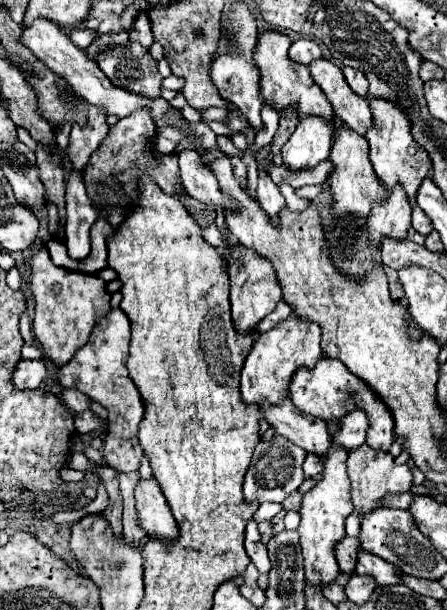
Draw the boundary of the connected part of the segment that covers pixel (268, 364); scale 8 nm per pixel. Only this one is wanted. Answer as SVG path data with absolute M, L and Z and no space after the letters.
M290 316L288 320L276 324L276 328L260 334L254 340L252 352L248 354L242 368L240 396L244 404L256 404L256 406L282 404L284 398L288 396L294 372L300 368L314 368L314 364L320 360L320 336L322 332L318 324L304 322L298 316Z

